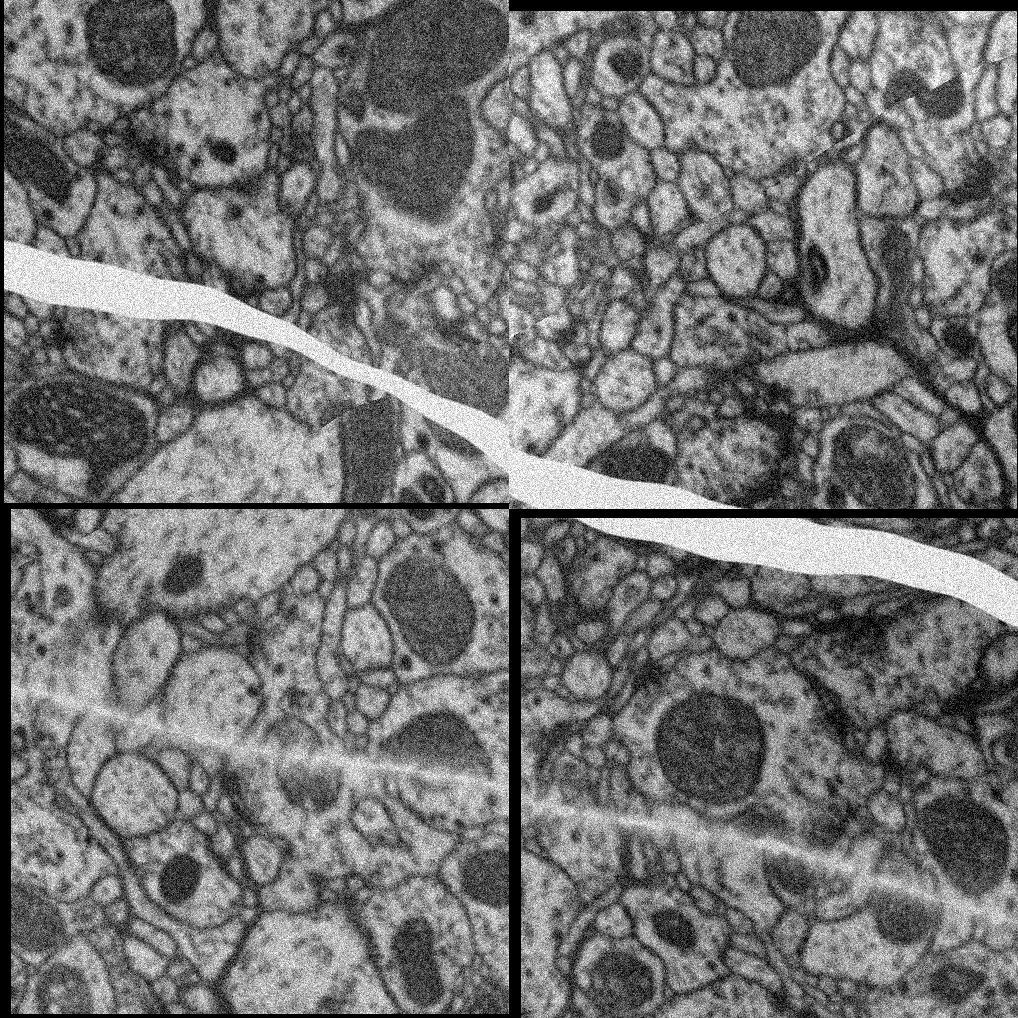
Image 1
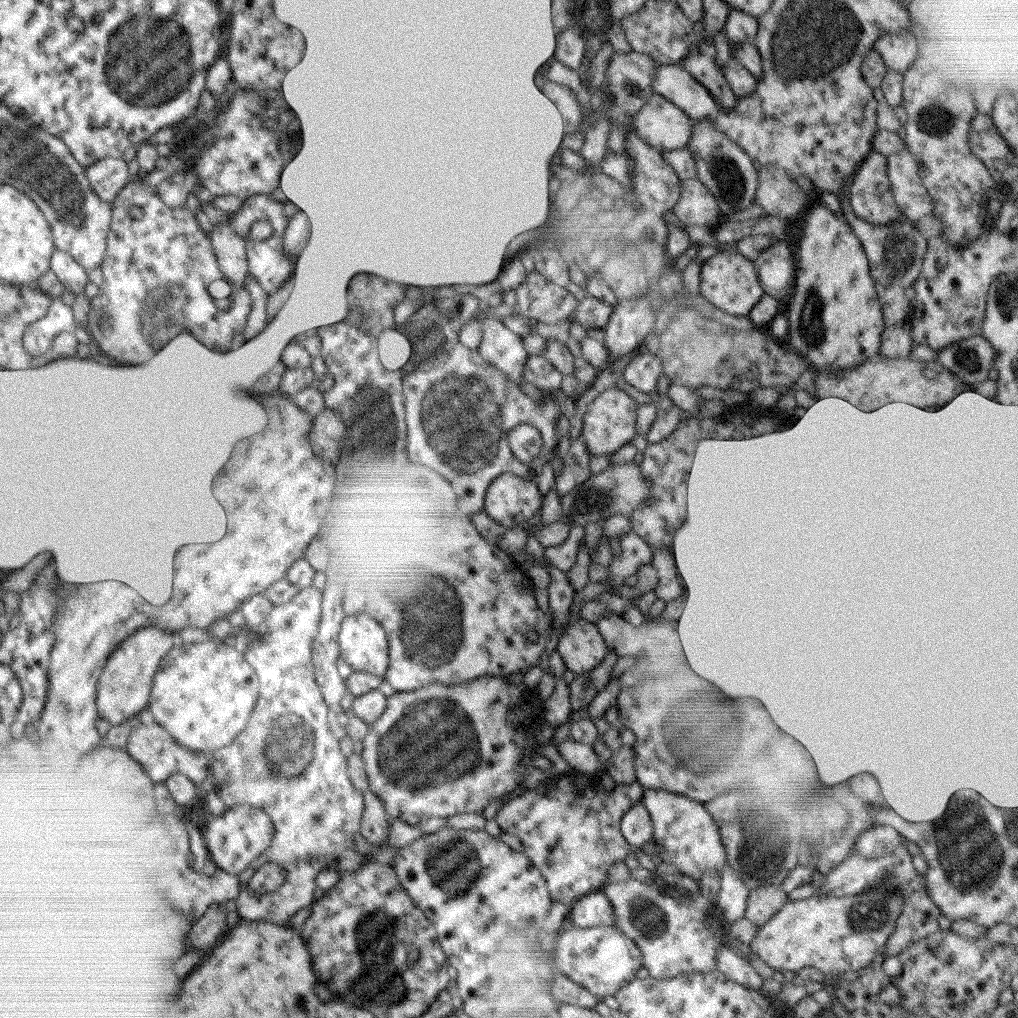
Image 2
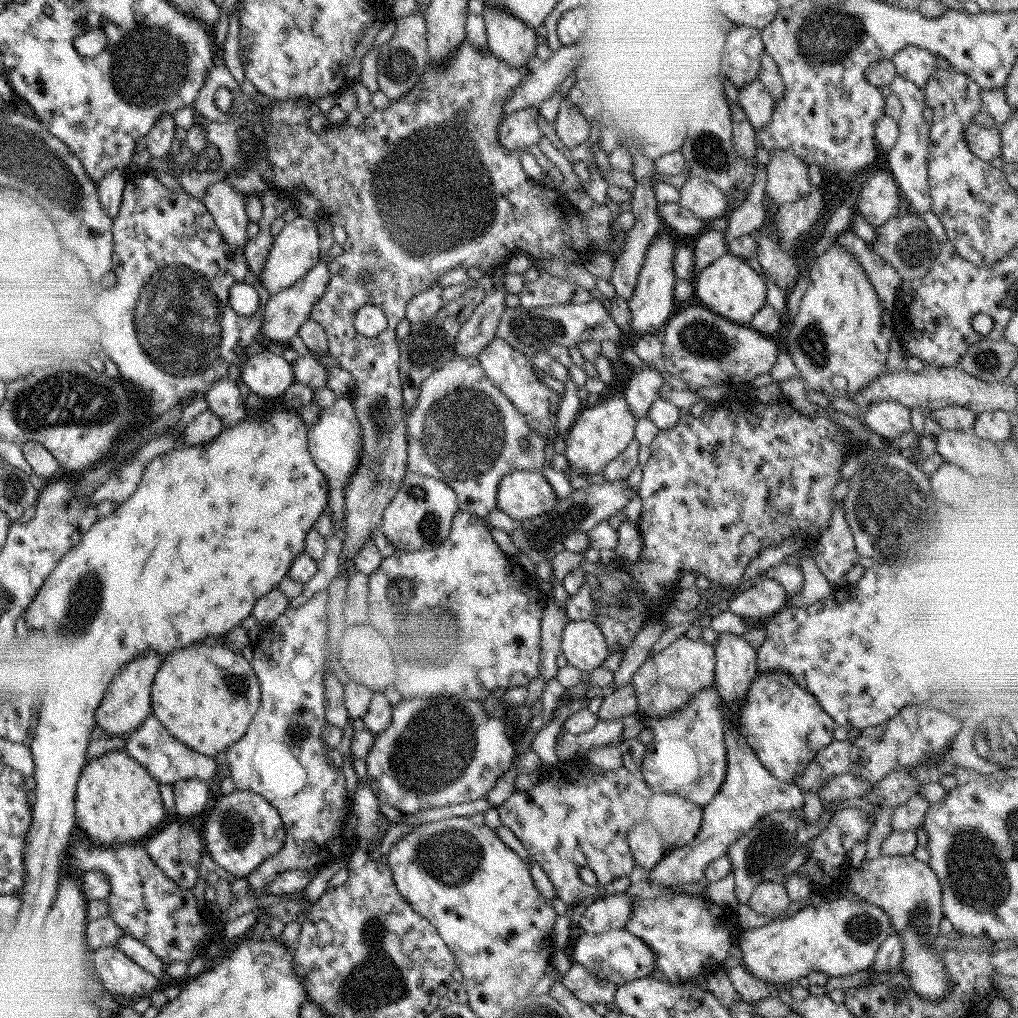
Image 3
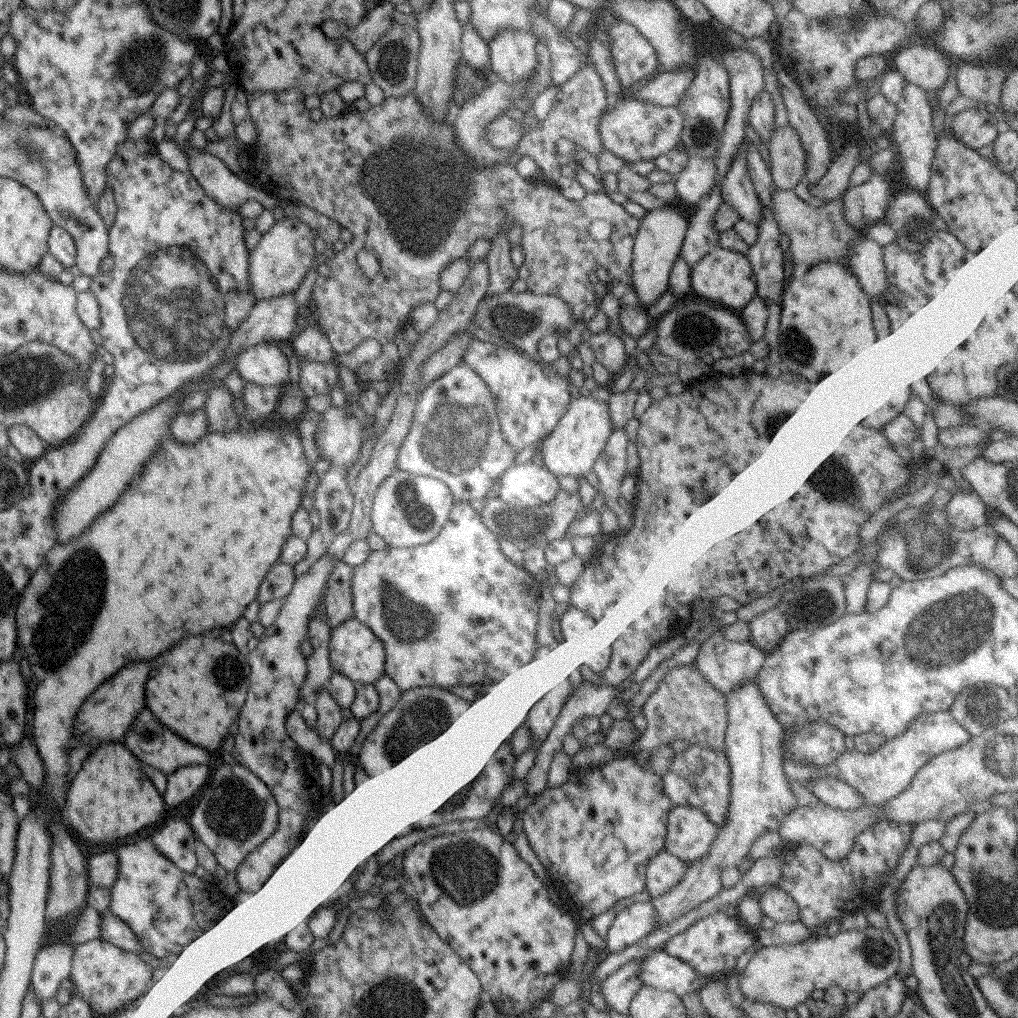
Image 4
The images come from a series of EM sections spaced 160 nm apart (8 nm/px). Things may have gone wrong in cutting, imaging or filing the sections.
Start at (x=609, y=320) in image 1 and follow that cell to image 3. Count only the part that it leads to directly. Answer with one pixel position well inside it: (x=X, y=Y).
(x=652, y=307)

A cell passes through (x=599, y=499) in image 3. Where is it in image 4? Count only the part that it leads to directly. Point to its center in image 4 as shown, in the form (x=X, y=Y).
(x=525, y=527)

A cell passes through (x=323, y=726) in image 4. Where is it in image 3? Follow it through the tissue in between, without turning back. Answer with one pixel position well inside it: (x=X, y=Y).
(x=336, y=714)

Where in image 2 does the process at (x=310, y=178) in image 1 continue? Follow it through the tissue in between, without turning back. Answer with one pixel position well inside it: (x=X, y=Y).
(x=305, y=231)

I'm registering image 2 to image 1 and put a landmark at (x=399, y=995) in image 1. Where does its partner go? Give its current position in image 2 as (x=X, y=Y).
(x=367, y=993)

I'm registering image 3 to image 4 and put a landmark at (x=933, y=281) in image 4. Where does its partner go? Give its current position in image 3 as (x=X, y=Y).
(x=948, y=298)

